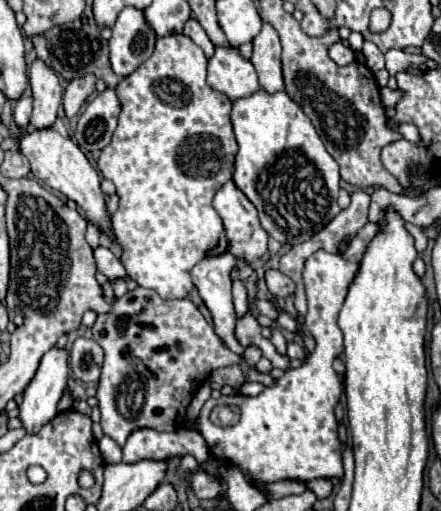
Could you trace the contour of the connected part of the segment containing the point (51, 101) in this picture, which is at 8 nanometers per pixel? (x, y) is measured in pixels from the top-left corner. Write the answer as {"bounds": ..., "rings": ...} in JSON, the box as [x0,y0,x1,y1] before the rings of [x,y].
{"bounds":[26,59,62,131],"rings":[[[34,59],[28,75],[34,93],[34,111],[30,117],[30,127],[26,131],[32,131],[36,127],[52,127],[62,101],[62,87],[58,83],[58,77],[54,69],[42,59]]]}

